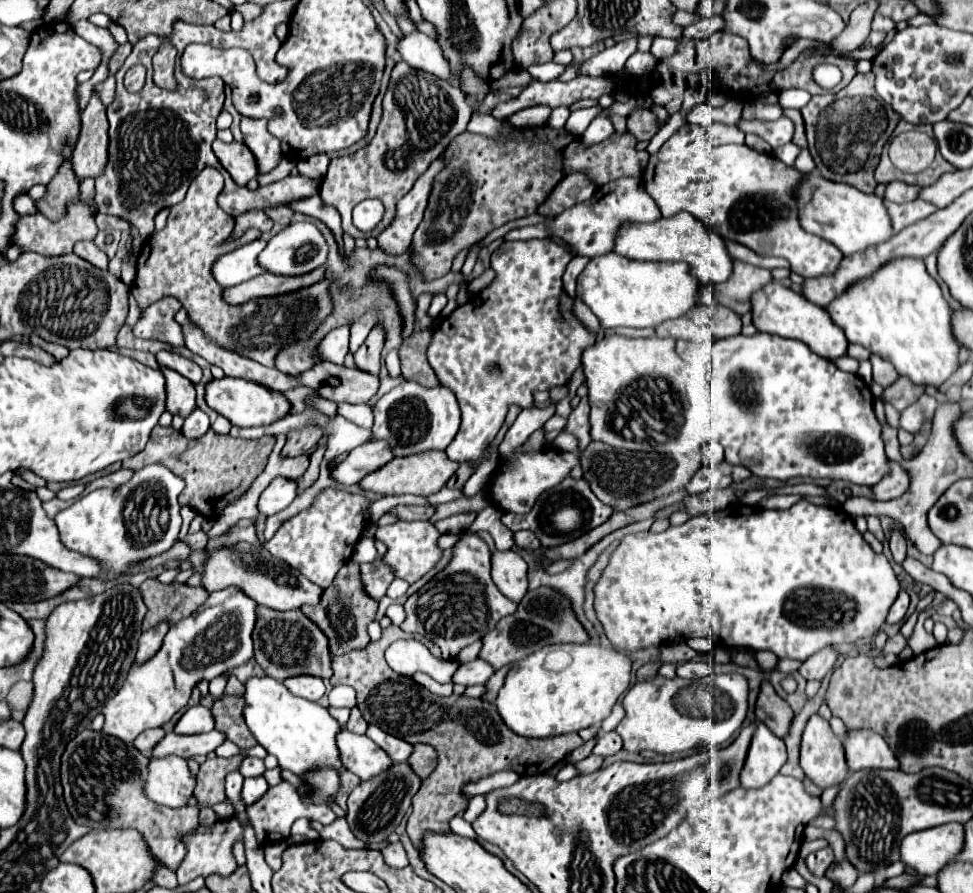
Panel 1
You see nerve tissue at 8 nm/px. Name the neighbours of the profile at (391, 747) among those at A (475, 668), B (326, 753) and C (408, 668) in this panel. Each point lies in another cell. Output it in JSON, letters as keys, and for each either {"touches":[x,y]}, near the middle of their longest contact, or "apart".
{"A":"apart","B":"apart","C":"apart"}

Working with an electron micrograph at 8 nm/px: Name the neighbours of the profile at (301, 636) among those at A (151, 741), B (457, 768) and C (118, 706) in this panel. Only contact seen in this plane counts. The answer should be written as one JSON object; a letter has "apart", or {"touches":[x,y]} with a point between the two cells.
{"A":"apart","B":{"touches":[332,668]},"C":{"touches":[252,630]}}

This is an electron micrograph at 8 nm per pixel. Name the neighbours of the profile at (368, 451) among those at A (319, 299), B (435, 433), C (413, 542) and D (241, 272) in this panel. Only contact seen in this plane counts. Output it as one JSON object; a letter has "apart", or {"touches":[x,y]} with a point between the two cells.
{"A":"apart","B":{"touches":[389,444]},"C":"apart","D":"apart"}

